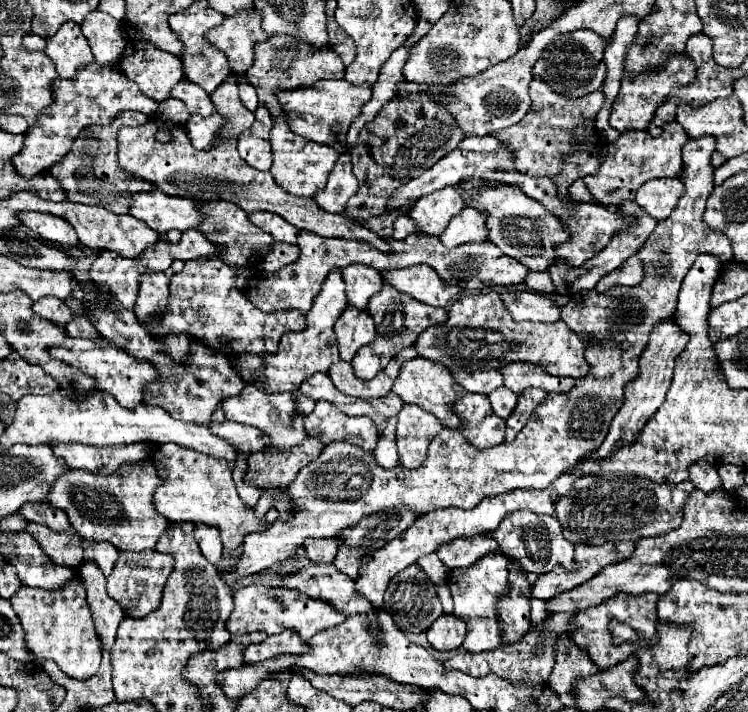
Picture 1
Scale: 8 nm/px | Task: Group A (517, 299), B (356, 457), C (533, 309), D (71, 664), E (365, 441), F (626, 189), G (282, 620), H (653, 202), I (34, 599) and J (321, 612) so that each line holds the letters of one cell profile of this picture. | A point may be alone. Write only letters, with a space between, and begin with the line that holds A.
A C
B
D I
E
F
G J
H

